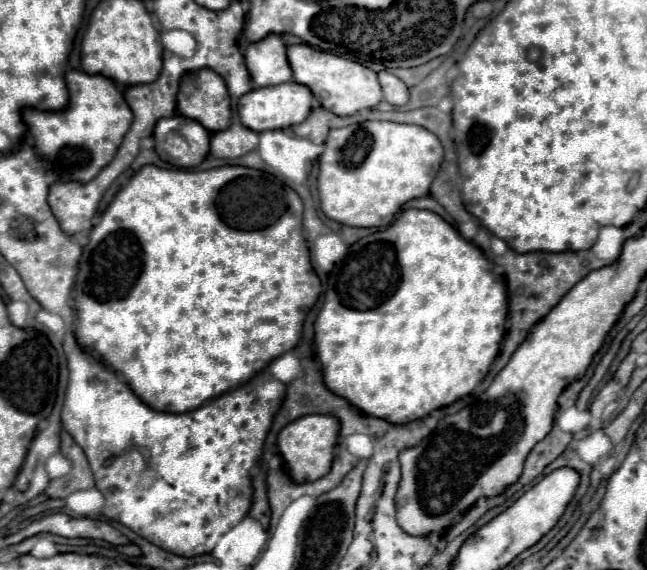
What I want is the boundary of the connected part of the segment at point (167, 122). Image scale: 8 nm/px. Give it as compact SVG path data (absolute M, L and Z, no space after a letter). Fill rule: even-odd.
M170 116L156 122L154 142L160 160L176 168L194 168L208 154L210 132L190 118Z

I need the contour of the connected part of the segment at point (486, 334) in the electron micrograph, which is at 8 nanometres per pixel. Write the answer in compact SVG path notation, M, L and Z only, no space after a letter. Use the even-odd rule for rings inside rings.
M404 210L394 224L390 224L386 230L378 230L350 246L348 256L332 270L328 278L328 288L324 292L324 304L318 312L318 318L314 322L314 344L316 352L322 364L322 376L328 390L334 394L346 398L352 406L356 406L362 414L382 418L390 424L408 424L412 420L420 420L428 416L432 410L438 410L442 406L448 406L462 396L468 396L488 374L490 364L494 362L498 354L498 346L504 334L504 322L508 314L508 300L506 300L506 286L504 278L496 276L492 272L492 262L480 252L478 246L472 242L466 242L458 230L454 230L448 222L444 222L438 214L430 210ZM396 262L400 268L400 284L396 288Z

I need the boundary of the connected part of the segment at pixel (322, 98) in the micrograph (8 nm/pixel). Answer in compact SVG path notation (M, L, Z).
M306 44L288 46L288 64L292 68L294 80L302 86L308 86L314 98L336 116L352 116L360 110L374 108L382 100L382 90L376 78L376 72L366 66L340 58L336 54L326 54L320 50L312 50Z

